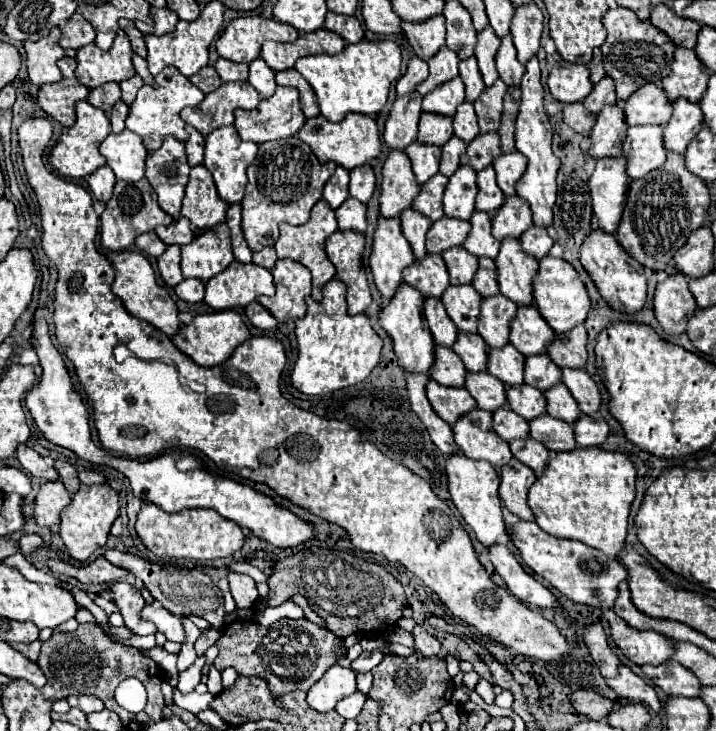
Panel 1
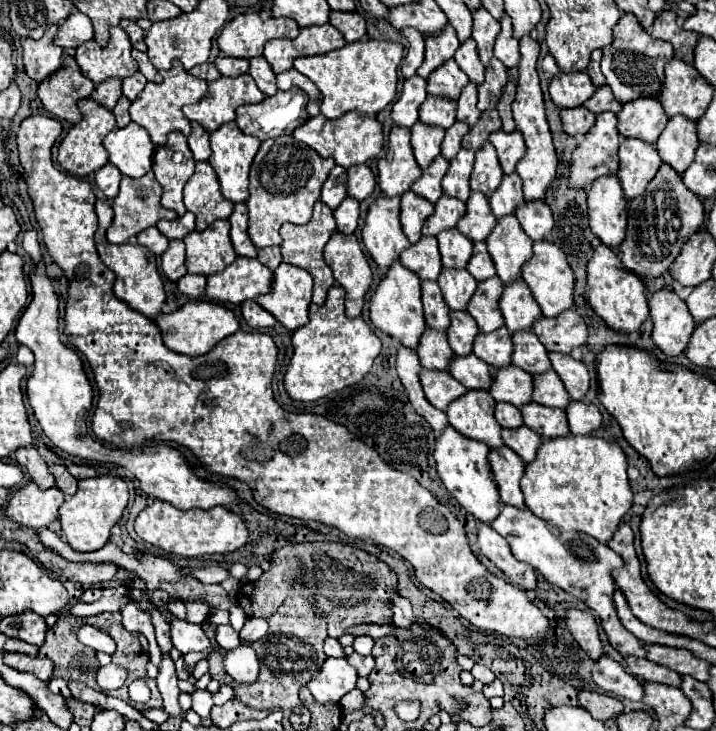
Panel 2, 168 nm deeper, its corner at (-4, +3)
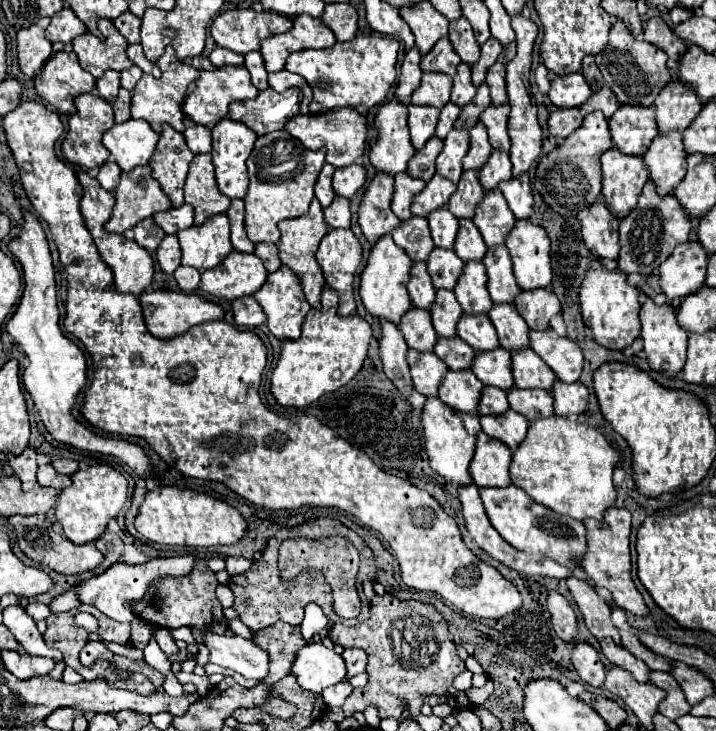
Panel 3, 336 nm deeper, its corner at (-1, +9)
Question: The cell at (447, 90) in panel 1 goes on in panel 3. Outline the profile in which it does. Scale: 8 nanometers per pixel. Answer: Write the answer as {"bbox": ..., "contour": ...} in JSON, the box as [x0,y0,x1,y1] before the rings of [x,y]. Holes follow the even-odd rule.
{"bbox":[421,39,461,75],"contour":[[[439,39],[439,43],[435,43],[435,47],[421,59],[421,69],[455,75],[459,63],[461,63],[461,59],[455,53],[455,49],[451,47],[449,39]]]}

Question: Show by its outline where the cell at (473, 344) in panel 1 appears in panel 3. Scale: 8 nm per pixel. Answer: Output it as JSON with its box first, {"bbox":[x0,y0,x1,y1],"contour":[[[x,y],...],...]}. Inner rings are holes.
{"bbox":[431,291,463,337],"contour":[[[437,291],[435,303],[431,305],[431,321],[437,335],[455,337],[457,335],[457,321],[463,315],[453,291]]]}

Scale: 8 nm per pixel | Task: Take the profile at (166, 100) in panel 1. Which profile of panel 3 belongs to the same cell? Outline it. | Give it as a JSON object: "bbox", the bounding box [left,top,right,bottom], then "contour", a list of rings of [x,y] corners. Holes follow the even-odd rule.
{"bbox":[131,45,199,133],"contour":[[[169,45],[165,53],[155,63],[161,69],[161,77],[155,79],[153,75],[145,75],[139,79],[137,87],[133,89],[133,103],[131,103],[131,115],[133,119],[145,119],[157,133],[161,133],[163,123],[169,123],[179,133],[185,131],[183,125],[183,99],[187,95],[189,85],[199,77],[199,71],[191,65],[185,65],[175,57],[175,49]]]}

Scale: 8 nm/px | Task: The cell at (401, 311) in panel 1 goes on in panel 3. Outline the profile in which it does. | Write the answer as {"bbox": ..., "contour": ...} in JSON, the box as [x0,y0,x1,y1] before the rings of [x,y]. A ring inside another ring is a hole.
{"bbox":[359,235,411,325],"contour":[[[389,235],[381,237],[369,253],[367,265],[361,273],[361,283],[359,283],[359,295],[365,305],[365,309],[379,319],[387,319],[395,325],[399,325],[401,317],[409,311],[411,307],[411,297],[407,293],[407,281],[409,281],[409,271],[411,271],[411,259],[407,253],[393,243]]]}

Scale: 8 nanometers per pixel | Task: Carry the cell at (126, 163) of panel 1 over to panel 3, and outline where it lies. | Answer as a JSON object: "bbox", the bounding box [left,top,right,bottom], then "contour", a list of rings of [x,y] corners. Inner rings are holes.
{"bbox":[103,119,159,171],"contour":[[[129,119],[127,123],[105,131],[103,145],[123,171],[131,171],[137,165],[149,163],[149,157],[157,145],[157,137],[159,135],[145,121]]]}

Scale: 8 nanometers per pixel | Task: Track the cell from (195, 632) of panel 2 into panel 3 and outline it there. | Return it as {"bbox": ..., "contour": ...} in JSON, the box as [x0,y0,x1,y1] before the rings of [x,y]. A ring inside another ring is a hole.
{"bbox":[205,631,269,679],"contour":[[[207,631],[205,645],[211,651],[211,663],[229,667],[249,679],[263,679],[269,675],[269,655],[253,641],[247,641],[239,635],[213,635]]]}

